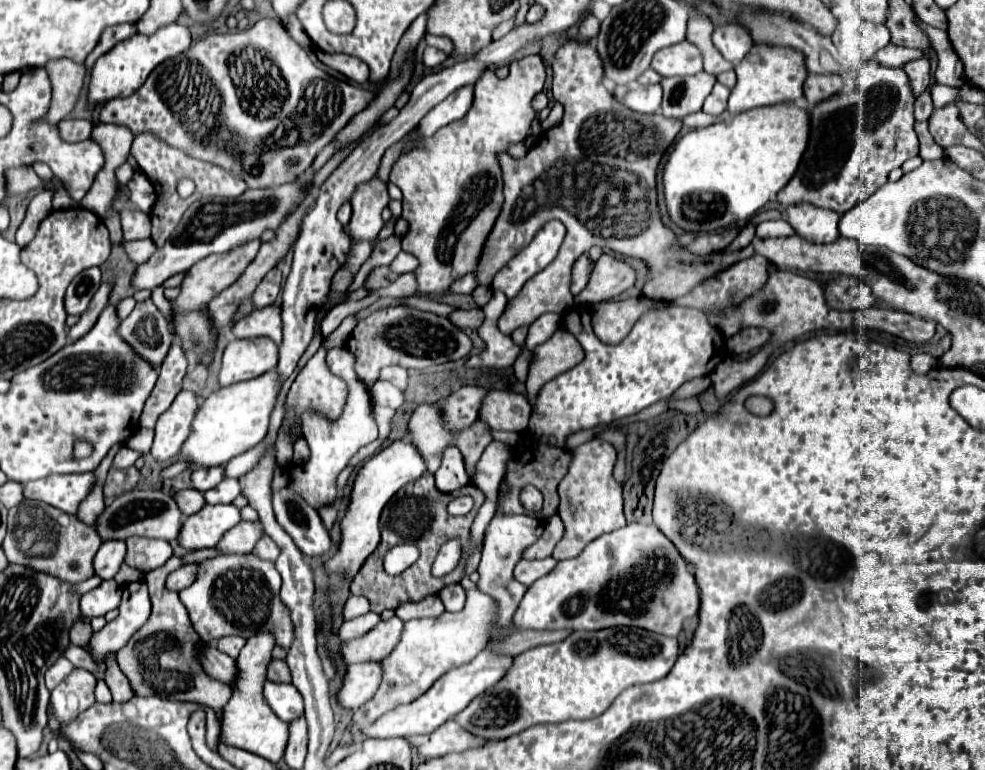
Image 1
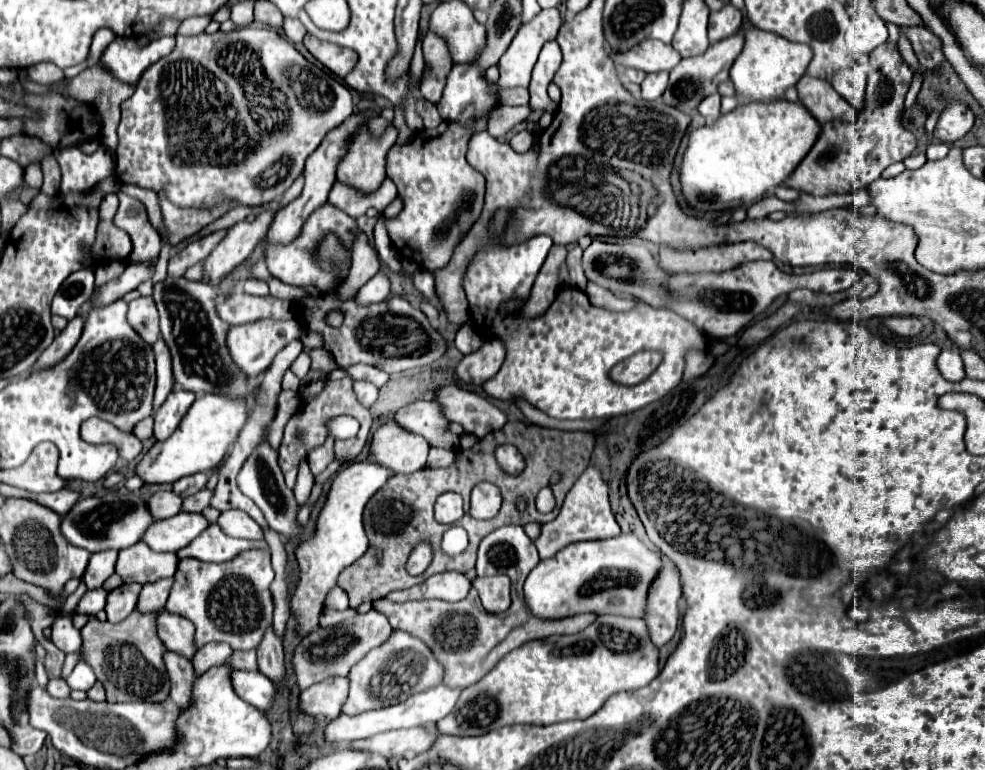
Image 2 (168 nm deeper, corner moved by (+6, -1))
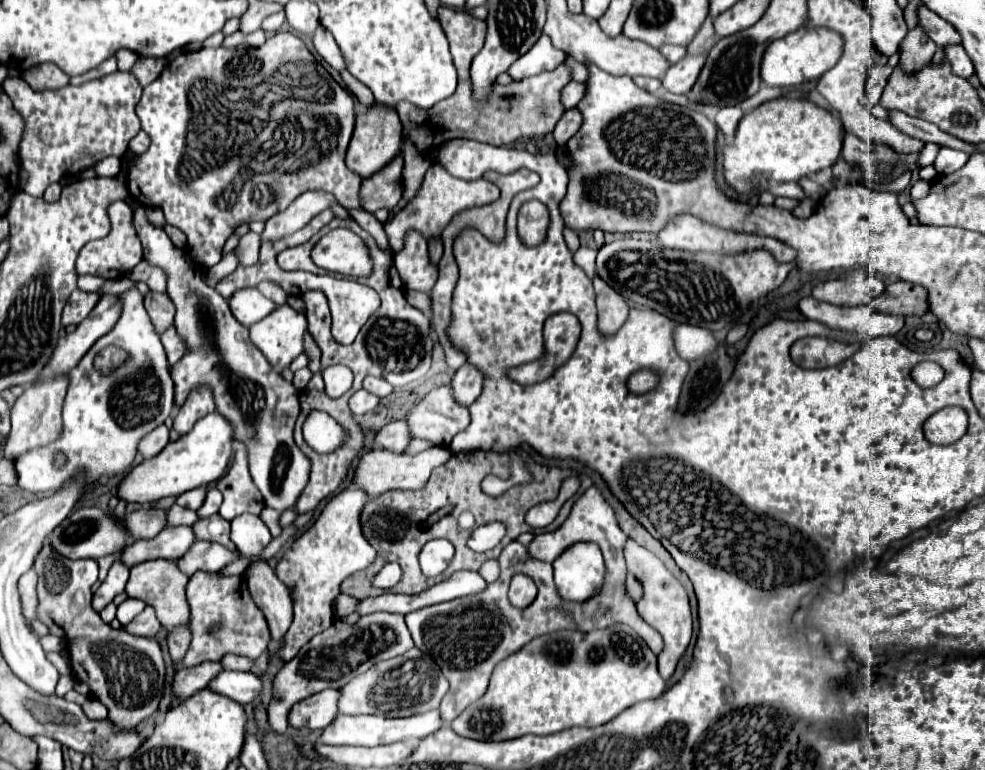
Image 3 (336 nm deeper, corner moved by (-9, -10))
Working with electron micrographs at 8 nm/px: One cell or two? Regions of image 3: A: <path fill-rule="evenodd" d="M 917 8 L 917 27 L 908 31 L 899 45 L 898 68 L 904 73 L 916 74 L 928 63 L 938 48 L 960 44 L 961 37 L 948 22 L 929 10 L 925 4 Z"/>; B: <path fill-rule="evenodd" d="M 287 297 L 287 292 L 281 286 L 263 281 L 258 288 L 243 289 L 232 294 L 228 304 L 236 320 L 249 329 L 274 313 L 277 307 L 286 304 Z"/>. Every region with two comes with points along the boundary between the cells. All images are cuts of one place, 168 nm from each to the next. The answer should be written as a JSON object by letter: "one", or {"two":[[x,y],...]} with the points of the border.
{"A":{"two":[[917,27],[927,36],[938,47]]},"B":{"two":[[258,288],[268,299],[278,306]]}}

